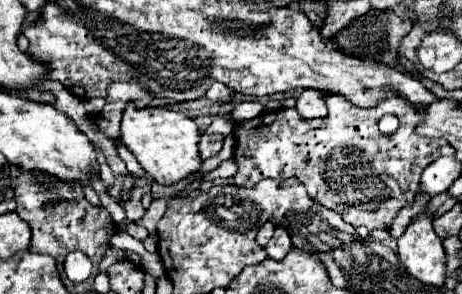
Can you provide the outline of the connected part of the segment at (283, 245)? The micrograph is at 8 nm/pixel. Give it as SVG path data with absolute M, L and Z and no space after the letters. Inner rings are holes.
M281 226L275 230L275 236L269 240L269 244L265 246L267 256L273 260L281 260L283 256L287 256L287 252L293 248L291 236L287 234L287 230L283 230Z

